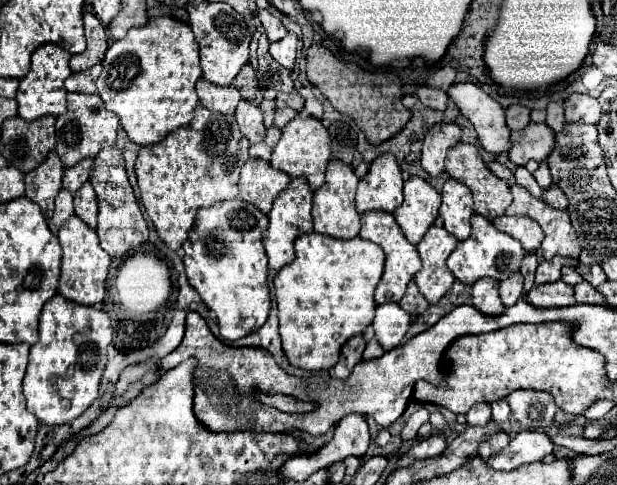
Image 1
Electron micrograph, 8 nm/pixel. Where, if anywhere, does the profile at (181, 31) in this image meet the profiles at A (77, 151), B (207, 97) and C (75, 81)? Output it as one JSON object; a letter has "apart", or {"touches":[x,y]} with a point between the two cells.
{"A":{"touches":[109,110]},"B":{"touches":[196,92]},"C":{"touches":[97,78]}}

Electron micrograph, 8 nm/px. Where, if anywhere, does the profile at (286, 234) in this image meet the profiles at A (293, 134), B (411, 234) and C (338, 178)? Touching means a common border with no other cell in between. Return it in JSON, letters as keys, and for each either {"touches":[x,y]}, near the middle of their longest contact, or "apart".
{"A":{"touches":[305,180]},"B":"apart","C":{"touches":[311,213]}}

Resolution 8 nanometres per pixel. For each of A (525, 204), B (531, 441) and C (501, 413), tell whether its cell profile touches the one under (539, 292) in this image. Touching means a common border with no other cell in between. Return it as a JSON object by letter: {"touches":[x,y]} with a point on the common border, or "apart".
{"A":"apart","B":"apart","C":"apart"}

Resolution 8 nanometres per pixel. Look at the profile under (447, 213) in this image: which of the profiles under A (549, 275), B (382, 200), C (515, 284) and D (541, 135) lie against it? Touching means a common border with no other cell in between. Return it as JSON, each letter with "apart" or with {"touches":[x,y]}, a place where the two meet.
{"A":"apart","B":"apart","C":"apart","D":"apart"}

